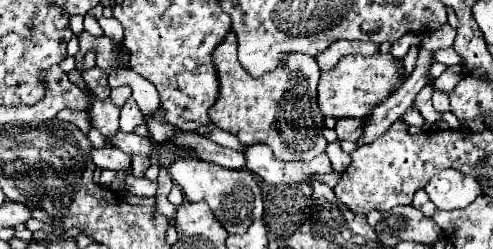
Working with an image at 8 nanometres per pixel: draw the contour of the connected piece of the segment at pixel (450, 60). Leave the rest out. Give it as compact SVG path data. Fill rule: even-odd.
M453 48L435 50L435 52L431 52L431 58L433 58L435 62L445 64L445 66L455 66L455 64L461 64L461 60L459 60L459 56L457 56L457 52L455 52Z

